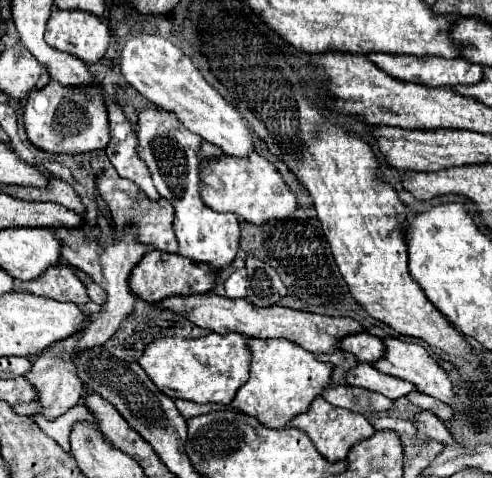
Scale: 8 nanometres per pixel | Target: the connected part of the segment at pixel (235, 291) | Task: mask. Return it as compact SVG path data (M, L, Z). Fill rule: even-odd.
M240 268L230 274L230 278L224 282L226 296L228 298L246 298L246 270Z

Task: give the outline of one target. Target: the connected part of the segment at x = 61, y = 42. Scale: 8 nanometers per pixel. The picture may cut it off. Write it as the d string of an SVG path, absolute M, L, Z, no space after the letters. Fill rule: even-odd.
M54 6L46 24L46 42L56 50L92 64L104 56L110 44L110 30L90 12L66 12Z

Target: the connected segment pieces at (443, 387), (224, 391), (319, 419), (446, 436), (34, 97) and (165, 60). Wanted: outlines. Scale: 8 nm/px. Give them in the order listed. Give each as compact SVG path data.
M386 338L384 342L386 342L386 356L374 364L380 372L402 378L402 380L408 380L420 392L424 392L432 398L438 398L444 404L452 404L456 400L456 392L452 390L450 374L440 364L436 364L436 360L426 352L426 348L422 348L420 344L414 344L414 342L398 340L398 338Z
M210 332L208 336L202 336L202 338L158 338L144 350L138 362L144 368L144 372L150 376L150 380L158 386L158 390L162 390L170 398L184 398L198 404L206 404L206 402L230 404L238 388L242 386L242 382L248 380L250 360L252 360L252 354L246 344L246 336L236 332L226 336Z
M318 396L318 398L312 402L312 406L310 406L310 410L308 410L306 414L298 414L298 416L290 422L290 426L304 430L304 432L310 436L310 440L314 442L314 446L318 448L318 452L320 452L326 460L330 460L330 462L338 462L338 460L346 458L346 456L348 456L348 450L352 448L352 444L356 444L356 442L360 442L360 440L366 440L366 438L370 438L370 436L376 432L374 426L372 426L362 414L344 410L344 408L330 406L322 396Z
M422 412L422 414L414 420L414 424L418 426L418 434L420 434L422 438L434 438L434 440L440 440L440 442L444 442L444 444L448 444L448 446L454 444L454 440L450 438L450 432L444 428L444 424L442 424L434 414Z
M50 80L42 90L34 90L28 96L28 104L24 108L24 126L28 138L46 152L94 152L102 150L108 140L108 110L104 102L104 94L98 86L76 86L66 88L60 82Z
M154 34L128 36L120 54L120 68L128 84L132 84L142 96L146 96L156 106L162 106L164 110L176 112L178 120L188 130L202 136L206 142L216 144L224 150L224 154L234 158L248 158L254 150L252 132L240 118L238 110L204 80L192 60L170 40Z

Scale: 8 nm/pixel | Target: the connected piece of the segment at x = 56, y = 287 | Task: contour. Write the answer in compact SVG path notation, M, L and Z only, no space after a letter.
M68 264L50 266L50 270L46 270L40 278L22 282L20 288L32 294L40 294L44 298L60 300L60 302L74 302L74 304L90 302L84 284Z

